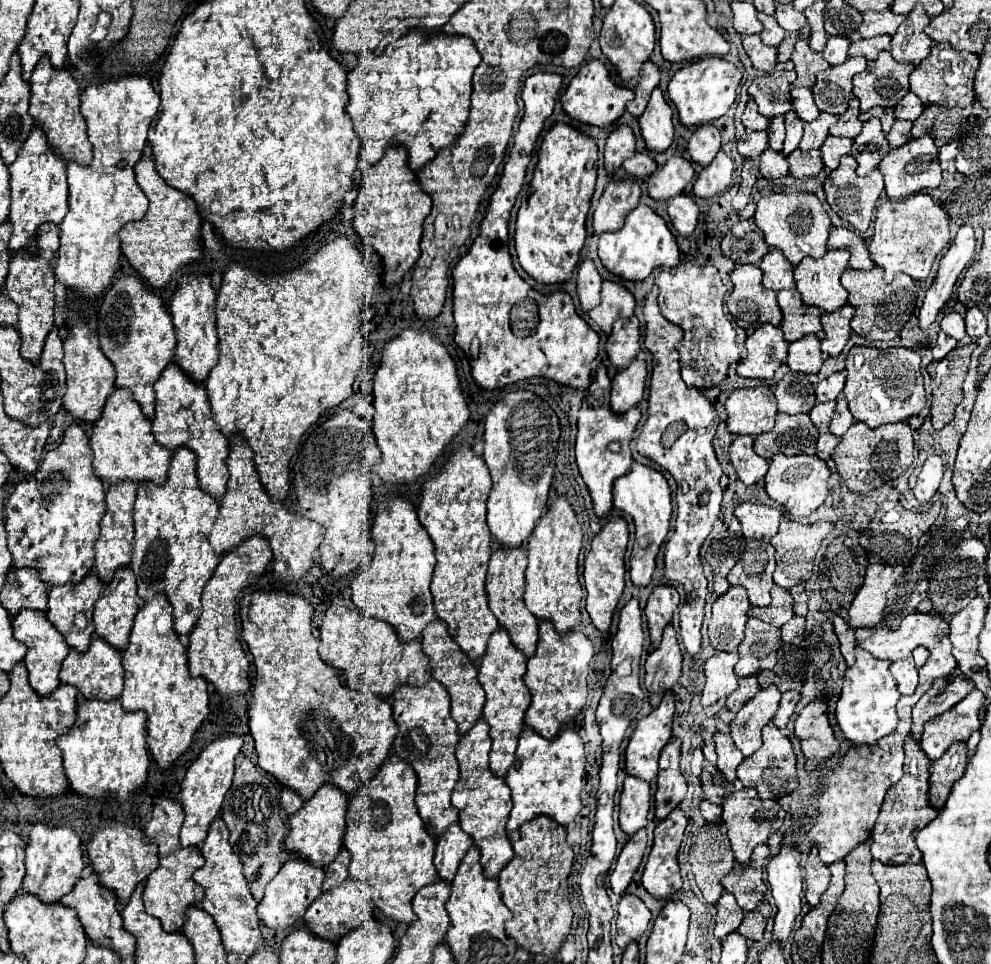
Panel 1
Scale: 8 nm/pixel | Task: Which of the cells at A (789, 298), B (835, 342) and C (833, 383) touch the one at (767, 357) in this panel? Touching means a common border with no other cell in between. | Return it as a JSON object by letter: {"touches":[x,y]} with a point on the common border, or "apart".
{"A":{"touches":[783,335]},"B":"apart","C":"apart"}

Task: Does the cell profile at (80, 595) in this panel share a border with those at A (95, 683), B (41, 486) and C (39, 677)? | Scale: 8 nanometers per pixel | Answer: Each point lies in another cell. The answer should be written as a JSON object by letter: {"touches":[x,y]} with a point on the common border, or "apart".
{"A":{"touches":[86,650]},"B":{"touches":[71,584]},"C":{"touches":[57,630]}}

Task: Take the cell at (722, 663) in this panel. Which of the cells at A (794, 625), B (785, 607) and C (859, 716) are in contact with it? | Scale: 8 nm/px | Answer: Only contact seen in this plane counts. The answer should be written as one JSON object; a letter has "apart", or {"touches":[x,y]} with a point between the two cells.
{"A":"apart","B":"apart","C":"apart"}

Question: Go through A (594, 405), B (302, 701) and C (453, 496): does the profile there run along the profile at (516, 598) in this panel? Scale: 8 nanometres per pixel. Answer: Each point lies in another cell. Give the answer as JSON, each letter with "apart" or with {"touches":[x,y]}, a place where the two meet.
{"A":"apart","B":"apart","C":{"touches":[487,593]}}

